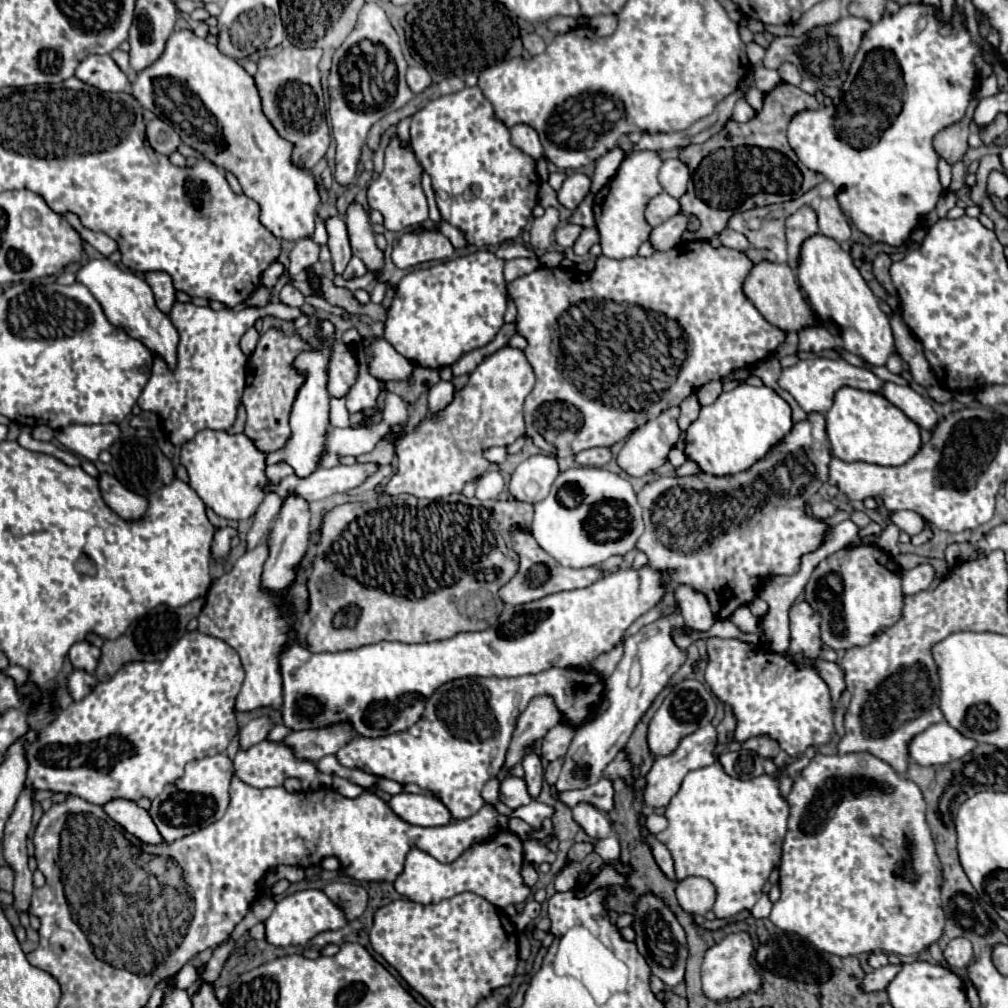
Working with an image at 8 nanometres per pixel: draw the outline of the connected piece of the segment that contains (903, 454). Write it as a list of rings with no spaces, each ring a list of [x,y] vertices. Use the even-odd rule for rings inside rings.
[[[841,388],[833,398],[833,406],[827,412],[825,420],[833,456],[843,462],[901,466],[911,460],[921,446],[919,426],[881,394]]]

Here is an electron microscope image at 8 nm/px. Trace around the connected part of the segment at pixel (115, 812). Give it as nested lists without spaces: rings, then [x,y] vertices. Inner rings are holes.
[[[115,798],[115,800],[109,800],[107,804],[103,804],[103,810],[109,814],[109,818],[113,818],[117,824],[121,824],[129,834],[137,836],[139,840],[143,840],[147,844],[163,842],[151,816],[147,814],[147,810],[139,808],[137,802],[125,800],[125,798]]]

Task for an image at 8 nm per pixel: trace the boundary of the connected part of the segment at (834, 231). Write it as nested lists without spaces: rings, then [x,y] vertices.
[[[823,198],[817,208],[817,216],[819,216],[819,232],[823,236],[829,236],[837,242],[849,240],[851,226],[849,226],[843,210],[839,208],[837,198]]]

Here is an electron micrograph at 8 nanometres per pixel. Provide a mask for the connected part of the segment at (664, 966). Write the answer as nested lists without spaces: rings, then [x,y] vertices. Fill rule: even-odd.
[[[641,894],[635,900],[633,918],[635,918],[631,924],[631,928],[635,930],[633,942],[637,944],[639,954],[649,964],[651,974],[661,978],[667,986],[677,986],[679,982],[683,982],[685,962],[687,962],[687,940],[685,940],[685,932],[681,930],[681,924],[677,922],[669,906],[655,894]]]

